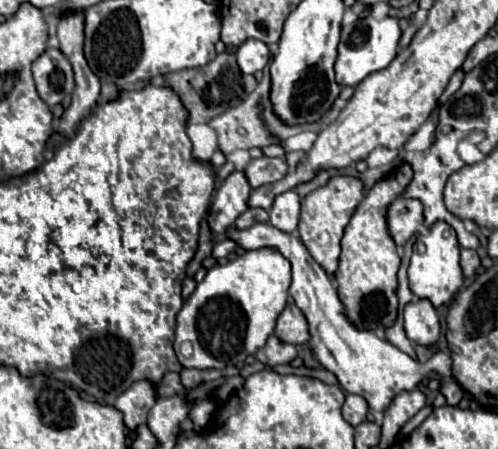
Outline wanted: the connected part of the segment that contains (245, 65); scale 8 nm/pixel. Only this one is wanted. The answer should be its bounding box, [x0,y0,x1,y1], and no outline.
[237,38,269,74]

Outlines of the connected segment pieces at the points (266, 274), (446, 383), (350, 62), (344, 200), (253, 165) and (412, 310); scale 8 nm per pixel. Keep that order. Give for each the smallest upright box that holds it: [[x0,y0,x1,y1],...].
[[173,248,291,370],[441,378,463,406],[335,16,401,86],[299,176,365,274],[243,156,287,188],[405,300,441,346]]

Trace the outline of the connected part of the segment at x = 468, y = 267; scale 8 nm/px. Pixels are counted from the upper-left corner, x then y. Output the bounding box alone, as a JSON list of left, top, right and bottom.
[461,250,481,274]

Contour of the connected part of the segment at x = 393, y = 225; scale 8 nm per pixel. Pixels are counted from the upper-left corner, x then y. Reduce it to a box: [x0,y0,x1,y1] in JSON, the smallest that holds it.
[385,196,425,246]

